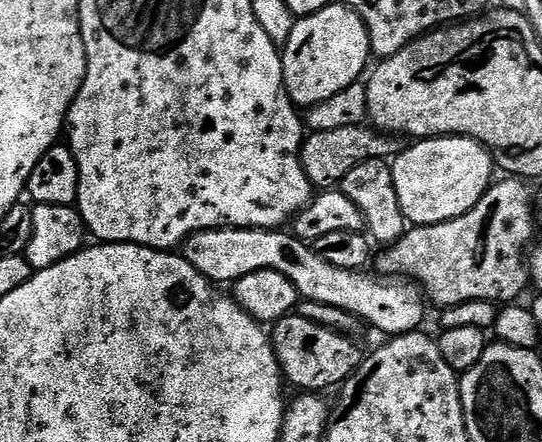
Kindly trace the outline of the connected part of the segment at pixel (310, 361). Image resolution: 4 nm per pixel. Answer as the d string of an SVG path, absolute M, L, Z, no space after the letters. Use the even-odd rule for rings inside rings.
M297 314L283 316L273 325L272 356L287 385L295 384L298 390L318 394L321 388L341 385L352 375L364 359L361 352L347 335L315 324Z

